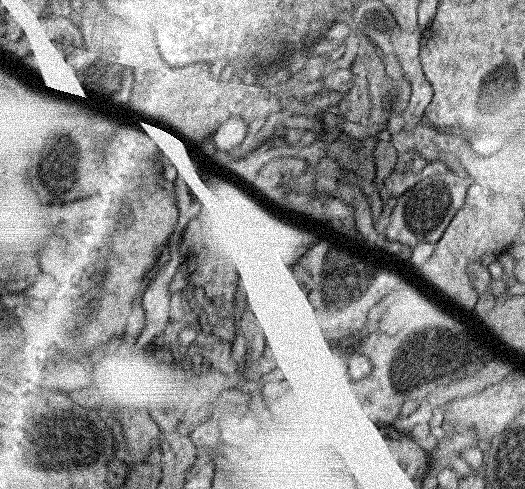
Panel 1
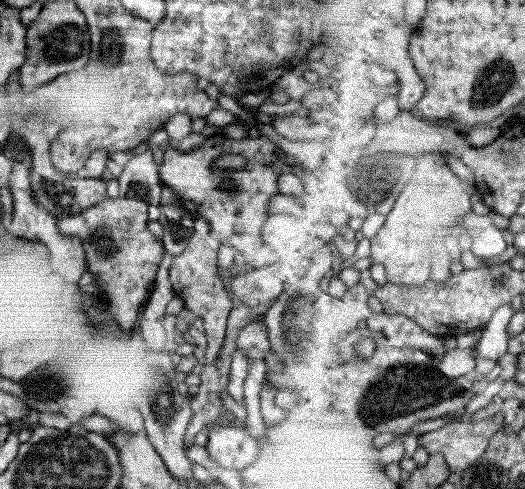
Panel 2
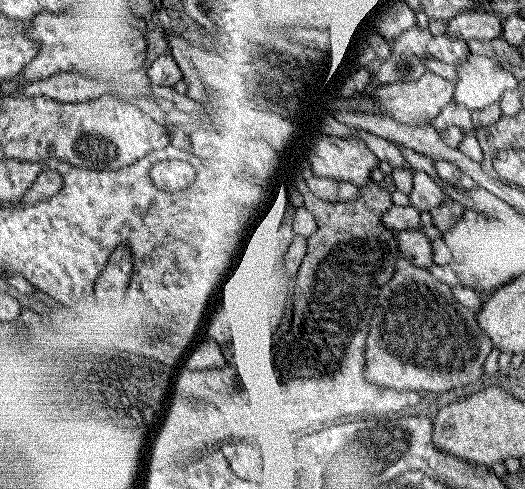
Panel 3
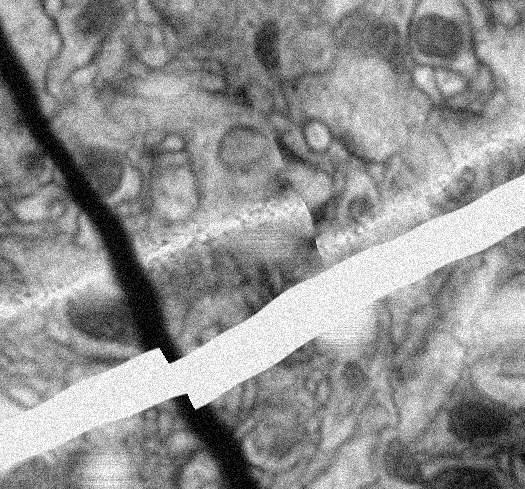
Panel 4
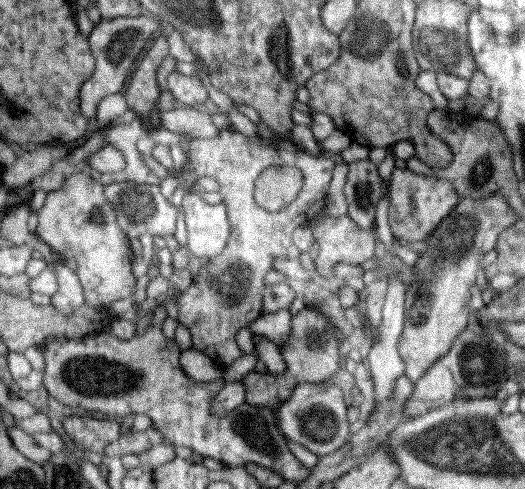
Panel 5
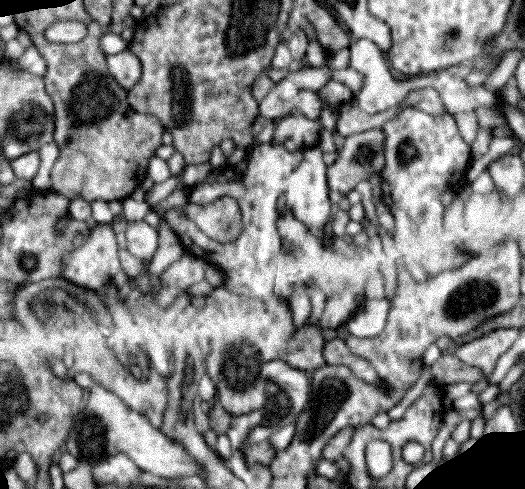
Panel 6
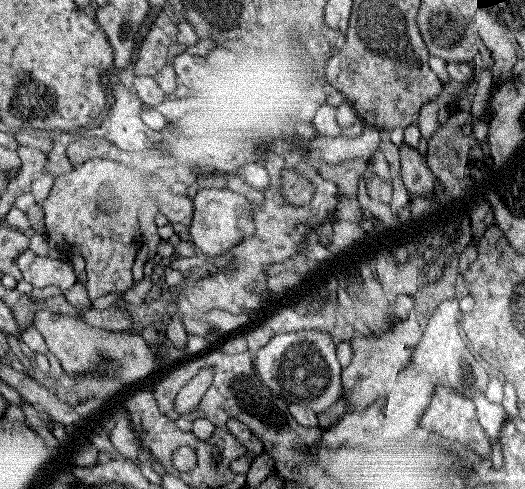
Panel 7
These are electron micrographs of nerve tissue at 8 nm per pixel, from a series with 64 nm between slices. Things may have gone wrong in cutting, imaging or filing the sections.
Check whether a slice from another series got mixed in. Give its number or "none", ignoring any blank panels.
3

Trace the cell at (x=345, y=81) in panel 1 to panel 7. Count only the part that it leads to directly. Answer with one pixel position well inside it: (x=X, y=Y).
(x=192, y=71)

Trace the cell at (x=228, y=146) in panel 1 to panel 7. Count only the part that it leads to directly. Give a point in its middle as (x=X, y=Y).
(x=346, y=117)

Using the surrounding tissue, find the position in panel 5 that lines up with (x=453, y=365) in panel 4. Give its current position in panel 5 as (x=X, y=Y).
(x=460, y=309)

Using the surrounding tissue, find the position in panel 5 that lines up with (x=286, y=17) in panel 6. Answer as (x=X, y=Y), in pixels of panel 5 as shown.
(x=161, y=10)

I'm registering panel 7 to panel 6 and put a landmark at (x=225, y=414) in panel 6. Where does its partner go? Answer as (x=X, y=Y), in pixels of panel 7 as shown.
(x=331, y=329)

